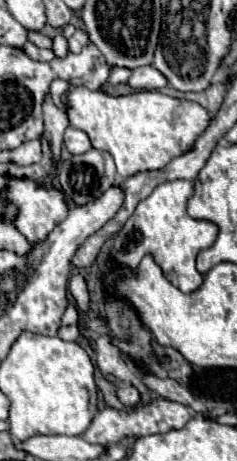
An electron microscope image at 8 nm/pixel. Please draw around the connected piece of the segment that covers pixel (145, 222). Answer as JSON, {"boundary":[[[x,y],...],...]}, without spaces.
{"boundary":[[[168,180],[154,188],[154,192],[144,198],[122,230],[116,234],[112,244],[100,254],[98,268],[106,272],[110,268],[110,260],[116,260],[126,266],[138,266],[144,254],[152,254],[166,274],[166,278],[182,292],[196,290],[204,276],[196,270],[196,256],[200,250],[212,246],[218,234],[218,226],[208,220],[196,220],[186,212],[186,200],[190,198],[192,182],[190,180]]]}

